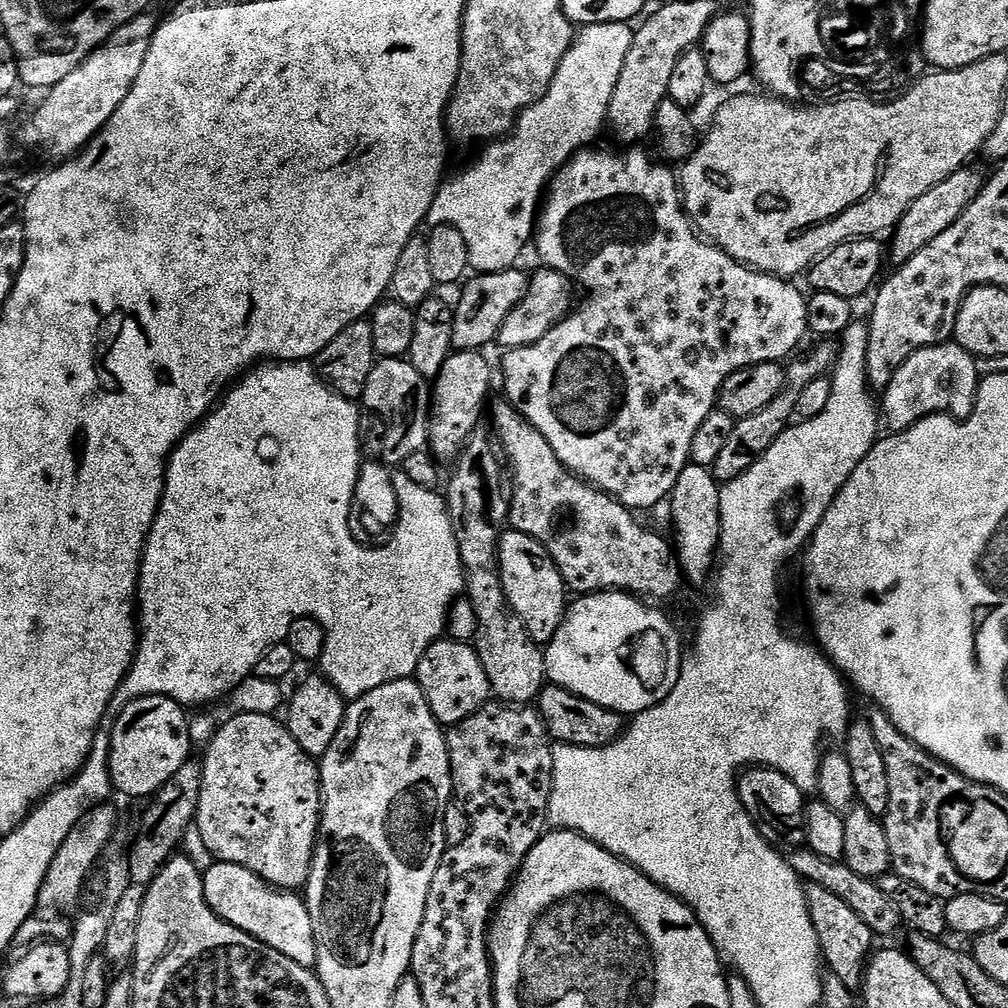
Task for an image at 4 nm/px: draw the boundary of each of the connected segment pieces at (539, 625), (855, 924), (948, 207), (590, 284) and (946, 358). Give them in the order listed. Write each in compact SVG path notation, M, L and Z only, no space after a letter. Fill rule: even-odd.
M505 530L500 534L498 567L500 581L510 606L518 614L518 618L522 618L526 630L536 639L537 644L547 646L564 620L570 603L566 581L556 563L552 561L548 548L530 538L530 534Z
M807 883L805 885L807 894L808 909L811 914L811 921L814 922L815 932L818 934L821 957L829 970L829 973L840 978L846 986L857 989L862 980L862 964L864 954L868 946L874 941L874 934L862 918L846 905L846 902L838 895L833 894L825 887L817 884Z
M965 166L950 174L950 178L926 190L926 194L922 194L922 198L915 200L910 210L906 210L906 214L894 229L896 241L893 242L892 248L890 244L890 256L891 259L892 256L896 259L897 265L905 264L910 258L914 258L914 254L918 254L918 250L930 246L930 242L934 242L938 234L950 230L950 226L954 226L954 222L958 222L958 218L962 218L964 211L978 198L978 194L984 189L986 176L972 167Z
M592 150L577 152L552 177L550 191L538 220L538 231L534 236L534 248L536 244L541 258L544 259L543 263L568 277L579 287L581 284L588 291L588 301L576 314L574 312L566 316L553 326L536 344L503 353L504 392L508 395L505 396L507 403L543 433L546 442L550 442L554 454L558 454L569 472L583 478L601 492L615 496L627 508L652 508L663 500L665 503L671 497L682 470L692 459L690 442L694 442L694 430L698 430L698 426L702 426L702 422L706 422L708 415L717 407L726 378L744 368L752 368L755 364L787 361L787 356L803 342L804 336L809 335L808 301L805 293L800 293L792 285L795 283L791 279L758 272L755 268L741 264L715 244L701 239L682 207L682 189L675 171L671 172L670 169L655 164L644 152L628 152L625 156L615 156L612 152L588 151Z
M949 342L947 344L935 344L929 348L918 350L894 374L894 378L883 389L884 404L882 400L882 420L889 424L892 432L905 432L910 426L914 426L922 418L927 416L939 416L947 414L956 420L965 420L976 409L976 393L980 387L981 374L976 368L977 357L965 350L961 344Z

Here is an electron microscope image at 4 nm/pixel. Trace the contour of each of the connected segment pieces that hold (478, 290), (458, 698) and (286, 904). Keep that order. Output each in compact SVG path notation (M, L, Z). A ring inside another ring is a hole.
M514 267L507 268L505 272L476 274L463 285L464 293L461 294L460 301L455 301L452 317L452 343L459 351L487 349L487 344L499 337L506 318L528 293L529 273L520 271L519 267Z
M451 638L435 640L422 654L414 677L426 694L426 702L434 718L442 726L451 726L470 718L489 703L492 687L482 670L482 662L471 643Z
M215 862L210 866L210 870L203 873L203 877L206 902L212 907L214 914L234 925L238 930L250 934L255 940L260 940L266 946L286 954L286 958L298 962L303 968L315 969L318 928L315 923L312 925L312 916L308 913L307 906L296 897L299 895L272 887L261 876L256 876L249 868L243 868L240 864Z

